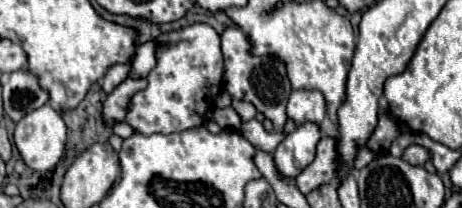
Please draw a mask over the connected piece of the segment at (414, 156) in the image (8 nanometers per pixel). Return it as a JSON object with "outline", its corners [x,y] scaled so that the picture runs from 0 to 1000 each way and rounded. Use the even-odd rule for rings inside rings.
{"outline":[[[885,702],[872,740],[872,769],[894,798],[916,798],[929,769],[929,721],[911,712],[911,702]]]}

